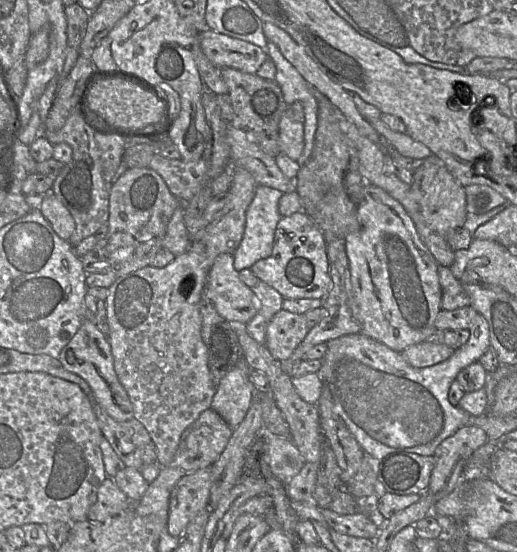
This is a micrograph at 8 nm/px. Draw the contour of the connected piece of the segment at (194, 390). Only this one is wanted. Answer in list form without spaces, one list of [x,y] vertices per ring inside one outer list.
[[[232,167],[232,182],[228,191],[226,192],[226,204],[220,215],[212,222],[209,222],[203,229],[203,236],[200,239],[194,239],[190,242],[188,249],[174,257],[174,259],[163,268],[153,268],[149,265],[136,270],[130,274],[118,277],[113,284],[108,288],[109,294],[105,299],[107,321],[109,326],[108,341],[110,343],[111,352],[114,362],[114,370],[119,382],[127,392],[133,407],[134,418],[136,418],[148,431],[152,442],[156,446],[157,463],[163,467],[168,465],[174,458],[178,449],[180,437],[187,427],[189,427],[200,414],[211,408],[212,398],[215,394],[216,388],[207,365],[207,351],[201,338],[201,317],[199,313],[199,303],[203,298],[203,290],[207,279],[207,274],[212,266],[215,258],[220,254],[233,254],[238,247],[244,232],[246,211],[253,200],[255,189],[258,186],[252,175],[243,168]]]

